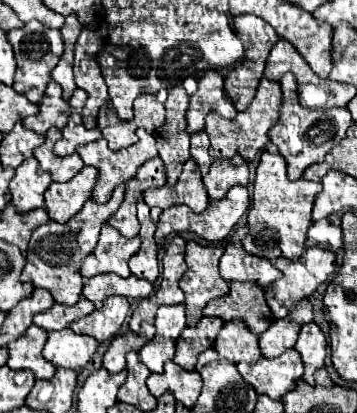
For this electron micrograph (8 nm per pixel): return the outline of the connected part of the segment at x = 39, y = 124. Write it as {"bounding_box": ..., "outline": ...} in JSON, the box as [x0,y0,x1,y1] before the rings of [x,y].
{"bounding_box":[22,80,68,135],"outline":[[[51,80],[45,94],[44,99],[40,101],[40,113],[22,121],[26,129],[32,129],[40,135],[44,135],[50,127],[62,129],[68,123],[68,103],[60,97],[61,87]]]}

